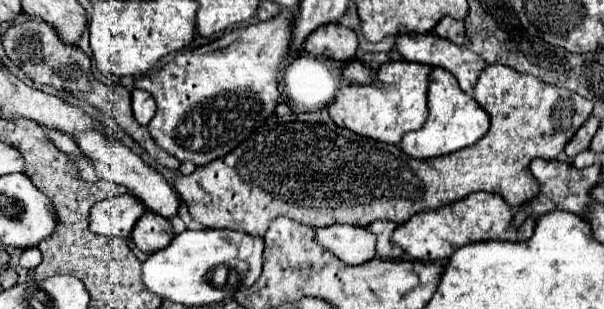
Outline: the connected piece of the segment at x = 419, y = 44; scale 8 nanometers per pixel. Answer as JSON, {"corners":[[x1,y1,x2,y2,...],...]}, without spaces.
{"corners":[[435,33,401,35,397,37,395,51,399,51,407,61,447,69,457,77,463,91,473,91,473,85,477,83,479,73,485,67,485,61,477,53,459,47,447,39,441,39]]}

